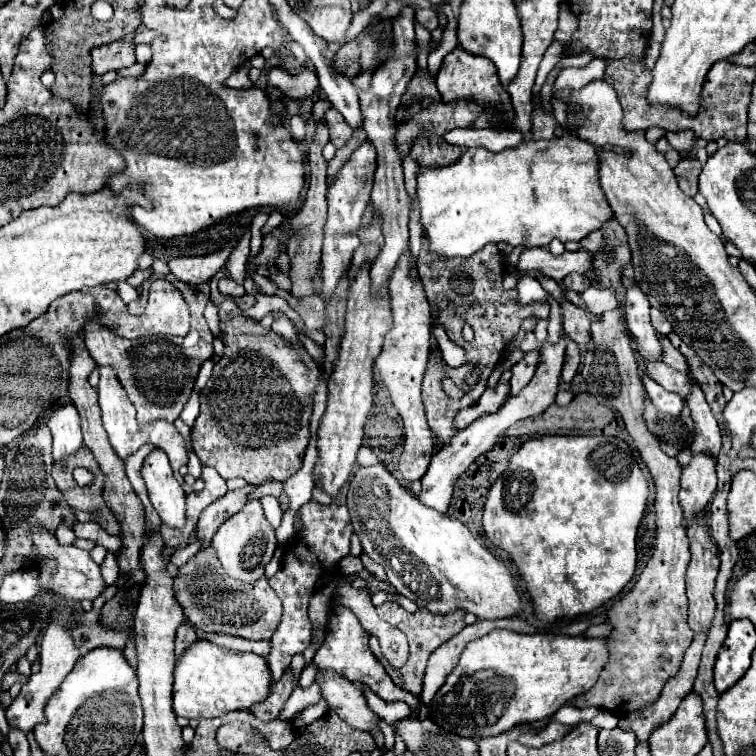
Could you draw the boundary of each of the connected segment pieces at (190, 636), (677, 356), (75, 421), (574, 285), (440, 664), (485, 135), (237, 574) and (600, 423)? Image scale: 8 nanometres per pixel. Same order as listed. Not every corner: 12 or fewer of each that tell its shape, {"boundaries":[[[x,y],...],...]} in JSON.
{"boundaries":[[[182,623],[176,633],[176,659],[196,641],[192,625]],[[662,337],[662,359],[676,371],[688,371],[684,355]],[[58,403],[46,425],[54,437],[54,459],[82,445],[80,415]],[[586,275],[564,277],[564,289],[582,293],[592,285]],[[476,619],[430,655],[424,693],[426,705],[452,673],[464,645],[492,629],[538,631],[520,619]],[[452,129],[444,141],[502,151],[522,143],[518,131]],[[252,499],[214,533],[230,577],[258,581],[278,547]],[[590,393],[512,425],[504,435],[602,429],[614,411]]]}

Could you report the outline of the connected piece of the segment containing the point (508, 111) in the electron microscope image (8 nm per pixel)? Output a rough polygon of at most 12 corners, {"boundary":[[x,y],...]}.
{"boundary":[[456,47],[442,61],[442,101],[474,99],[514,117],[490,59]]}

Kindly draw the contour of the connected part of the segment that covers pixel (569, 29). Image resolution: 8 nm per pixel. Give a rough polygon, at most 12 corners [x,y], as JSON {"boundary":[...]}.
{"boundary":[[560,11],[554,41],[566,43],[576,31],[576,17]]}

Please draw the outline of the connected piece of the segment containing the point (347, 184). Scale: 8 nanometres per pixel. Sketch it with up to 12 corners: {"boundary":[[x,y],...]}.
{"boundary":[[362,143],[328,187],[322,297],[360,245],[376,149]]}

